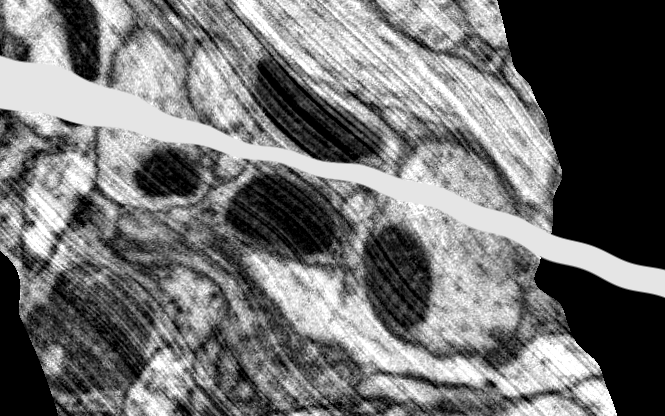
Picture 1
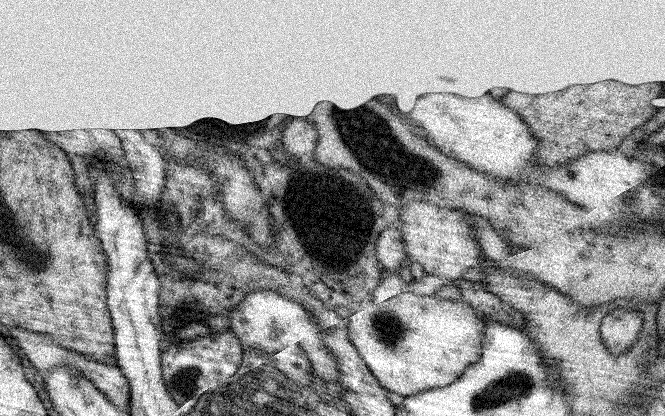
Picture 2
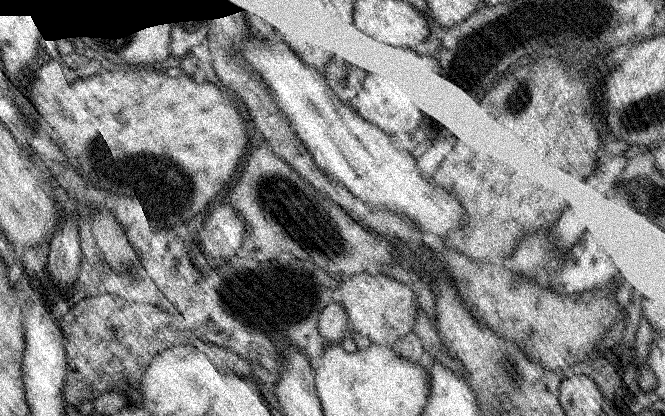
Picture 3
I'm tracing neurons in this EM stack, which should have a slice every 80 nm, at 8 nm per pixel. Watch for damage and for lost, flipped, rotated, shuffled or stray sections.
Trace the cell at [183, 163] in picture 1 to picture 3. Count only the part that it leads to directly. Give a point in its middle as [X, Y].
[362, 398]

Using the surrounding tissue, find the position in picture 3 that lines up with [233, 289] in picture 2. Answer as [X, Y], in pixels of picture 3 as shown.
[147, 352]

